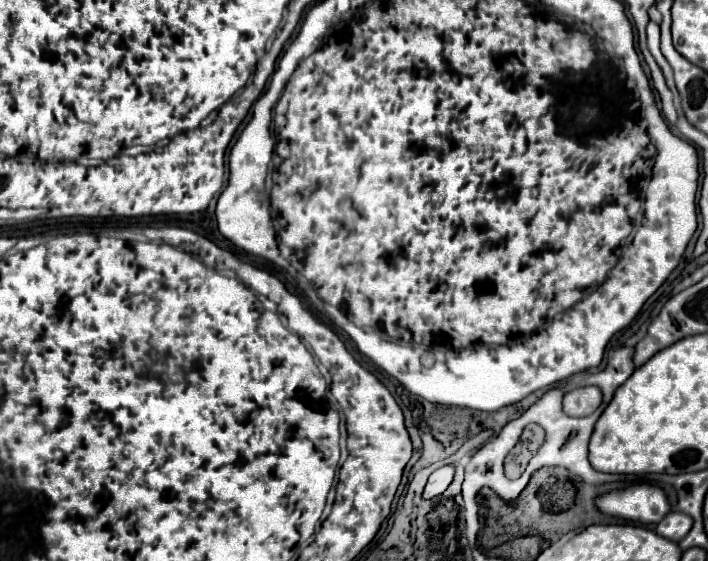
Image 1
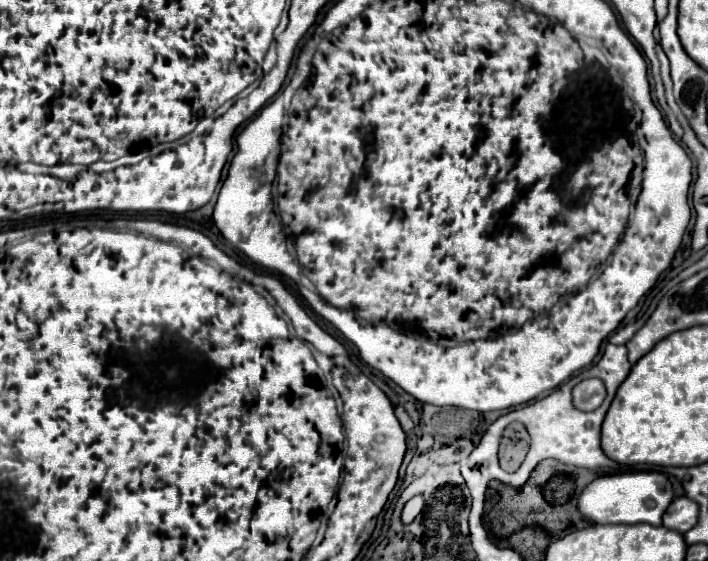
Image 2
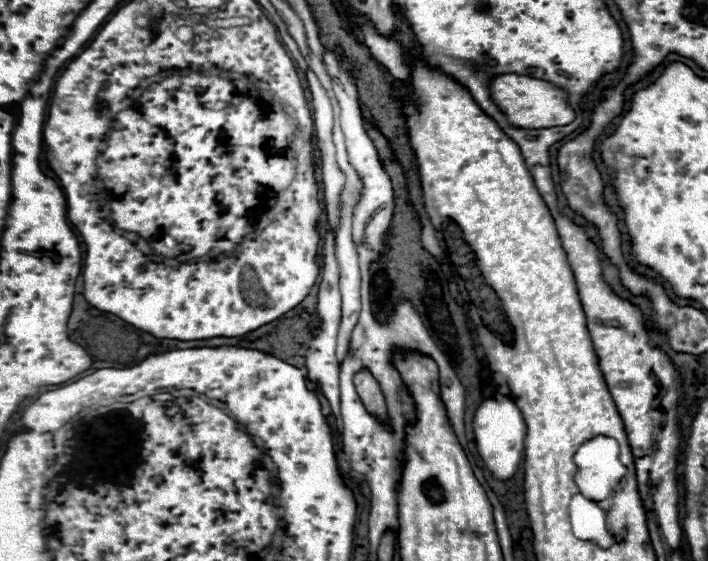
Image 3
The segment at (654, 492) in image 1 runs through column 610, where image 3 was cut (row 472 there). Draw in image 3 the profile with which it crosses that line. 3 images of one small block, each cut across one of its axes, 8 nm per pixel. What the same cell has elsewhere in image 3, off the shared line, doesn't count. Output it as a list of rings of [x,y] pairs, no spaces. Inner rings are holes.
[[[494,394],[480,402],[480,406],[476,408],[472,426],[474,426],[476,448],[486,468],[500,480],[512,478],[520,466],[522,452],[524,452],[524,436],[526,436],[526,424],[518,406],[508,396]]]

